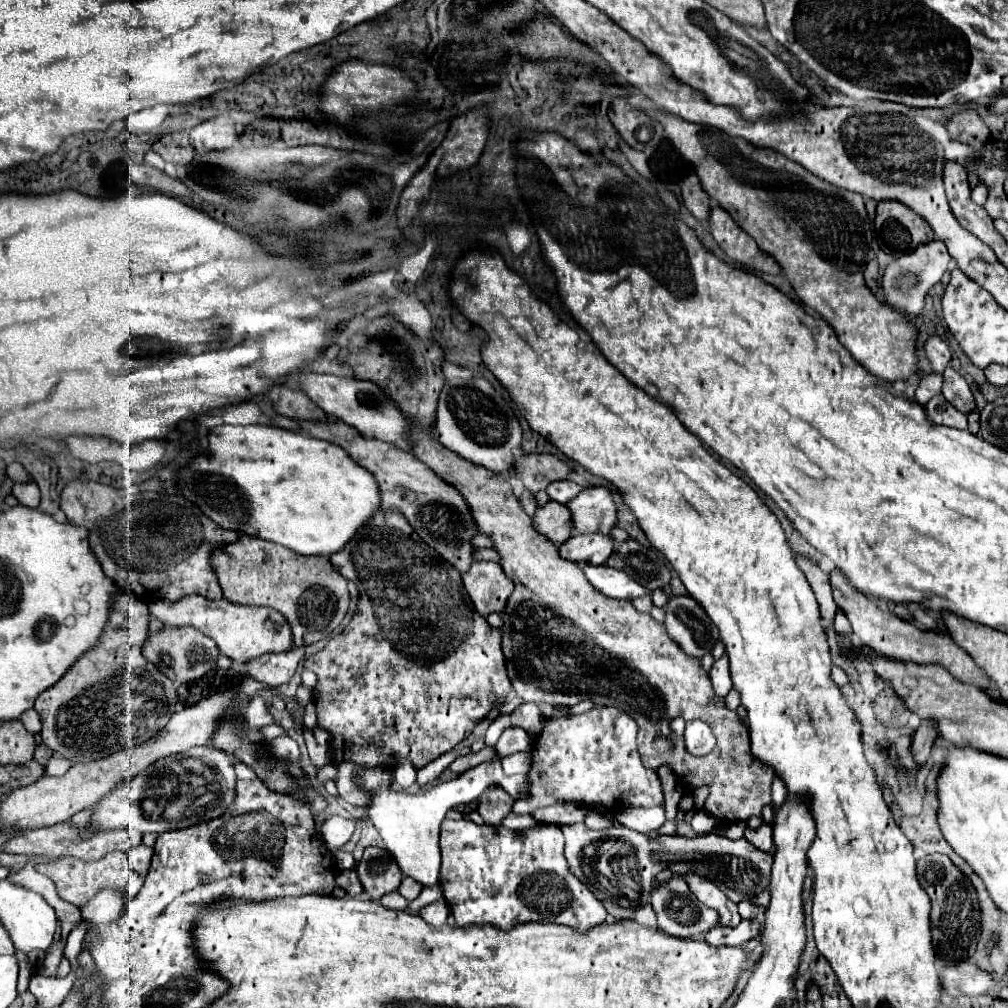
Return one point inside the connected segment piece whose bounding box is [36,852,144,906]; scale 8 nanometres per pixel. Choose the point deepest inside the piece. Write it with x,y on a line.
77,881

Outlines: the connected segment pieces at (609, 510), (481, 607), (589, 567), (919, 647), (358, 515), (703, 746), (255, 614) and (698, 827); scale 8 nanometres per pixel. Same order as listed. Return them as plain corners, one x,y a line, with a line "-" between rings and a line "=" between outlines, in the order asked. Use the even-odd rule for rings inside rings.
590,486
568,502
574,514
574,528
580,534
602,532
608,534
616,526
616,506
610,488
=
474,562
462,576
478,614
490,616
502,612
514,590
514,582
504,574
498,562
=
584,562
582,570
584,570
584,576
588,578
588,582
608,598
634,600
648,592
646,588
638,586
638,582
634,582
624,570
616,570
606,564
594,566
590,562
=
832,570
830,586
832,586
836,606
850,620
852,630
854,630
854,638
860,644
866,644
872,650
876,650
876,652
880,652
880,654
884,654
888,658
898,658
898,660
914,662
914,664
940,664
954,678
958,678
958,680
962,680
966,684
980,684
980,686
988,684
986,674
982,670
978,670
974,660
960,646
956,646
950,636
938,634
938,632
924,632
920,628
916,628
912,622
906,622
906,620
894,616
892,612
882,612
882,608
874,600
866,598
864,594
858,594
858,590
854,590
846,582
846,578
842,576
840,570
=
216,426
208,434
208,454
180,472
180,492
226,530
256,536
302,556
340,552
380,508
376,478
356,464
340,446
300,432
270,426
=
702,720
686,722
684,740
686,740
686,752
692,756
706,756
716,746
716,738
712,734
712,728
=
200,594
186,596
178,602
154,602
150,604
150,612
164,624
164,626
192,626
212,638
220,652
236,662
248,662
250,658
258,658
270,652
286,652
292,648
292,632
276,610
262,608
262,606
242,606
222,600
208,600
=
700,810
693,816
691,826
697,835
706,835
716,826
716,819
705,810

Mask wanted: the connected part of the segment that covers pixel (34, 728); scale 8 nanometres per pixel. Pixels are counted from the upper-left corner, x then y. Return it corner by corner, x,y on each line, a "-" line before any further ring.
34,708
26,710
26,712
20,716
20,720
22,720
22,724
26,726
26,730
30,730
32,736
36,736
36,734
40,732
40,728
42,728
42,724
40,724
40,716
38,716
38,712
36,712

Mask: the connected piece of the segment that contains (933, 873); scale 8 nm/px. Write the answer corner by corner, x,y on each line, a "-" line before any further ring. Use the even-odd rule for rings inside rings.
930,854
918,860
916,874
918,874
918,882
932,900
930,922
932,922
932,938
936,940
934,942
936,956
946,966
954,966
968,960
976,950
980,938
980,926
982,926
980,904
972,882
960,872
960,868
954,866
954,862
948,856
942,854

